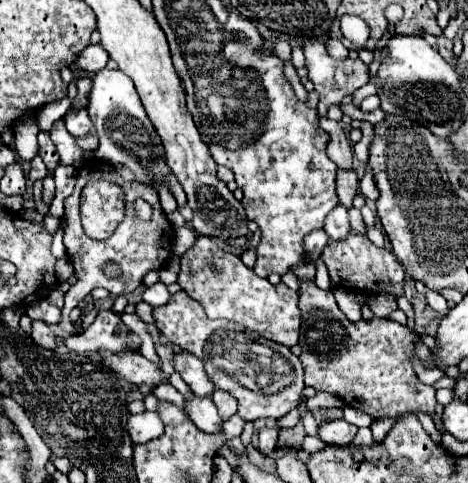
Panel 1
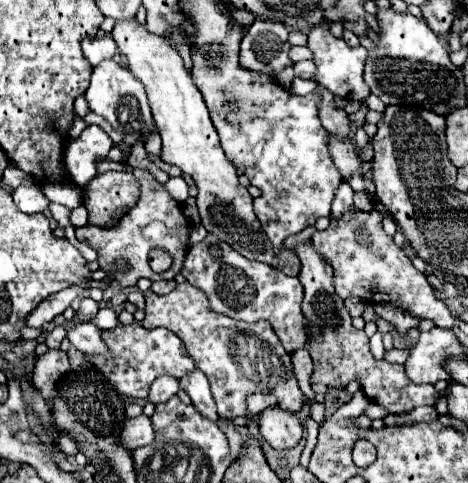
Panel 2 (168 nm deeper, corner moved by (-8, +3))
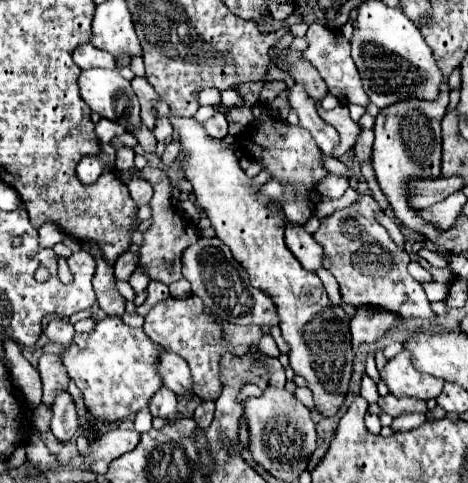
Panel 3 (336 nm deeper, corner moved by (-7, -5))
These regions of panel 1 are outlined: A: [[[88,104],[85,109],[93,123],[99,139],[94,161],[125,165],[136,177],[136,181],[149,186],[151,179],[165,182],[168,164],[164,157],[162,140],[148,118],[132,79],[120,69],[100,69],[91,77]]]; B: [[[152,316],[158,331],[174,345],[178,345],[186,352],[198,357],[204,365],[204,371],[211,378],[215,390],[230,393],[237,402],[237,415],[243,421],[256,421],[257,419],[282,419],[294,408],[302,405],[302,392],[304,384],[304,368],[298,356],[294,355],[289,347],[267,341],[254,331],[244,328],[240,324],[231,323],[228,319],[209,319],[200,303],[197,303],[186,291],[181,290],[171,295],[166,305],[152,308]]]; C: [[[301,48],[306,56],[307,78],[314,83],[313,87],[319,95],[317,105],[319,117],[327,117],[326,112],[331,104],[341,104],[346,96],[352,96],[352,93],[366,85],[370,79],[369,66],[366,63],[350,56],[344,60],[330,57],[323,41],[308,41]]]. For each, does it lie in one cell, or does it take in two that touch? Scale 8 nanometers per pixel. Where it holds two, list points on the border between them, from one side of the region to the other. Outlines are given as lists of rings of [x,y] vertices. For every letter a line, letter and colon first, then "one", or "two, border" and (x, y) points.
A: one
B: one
C: one

